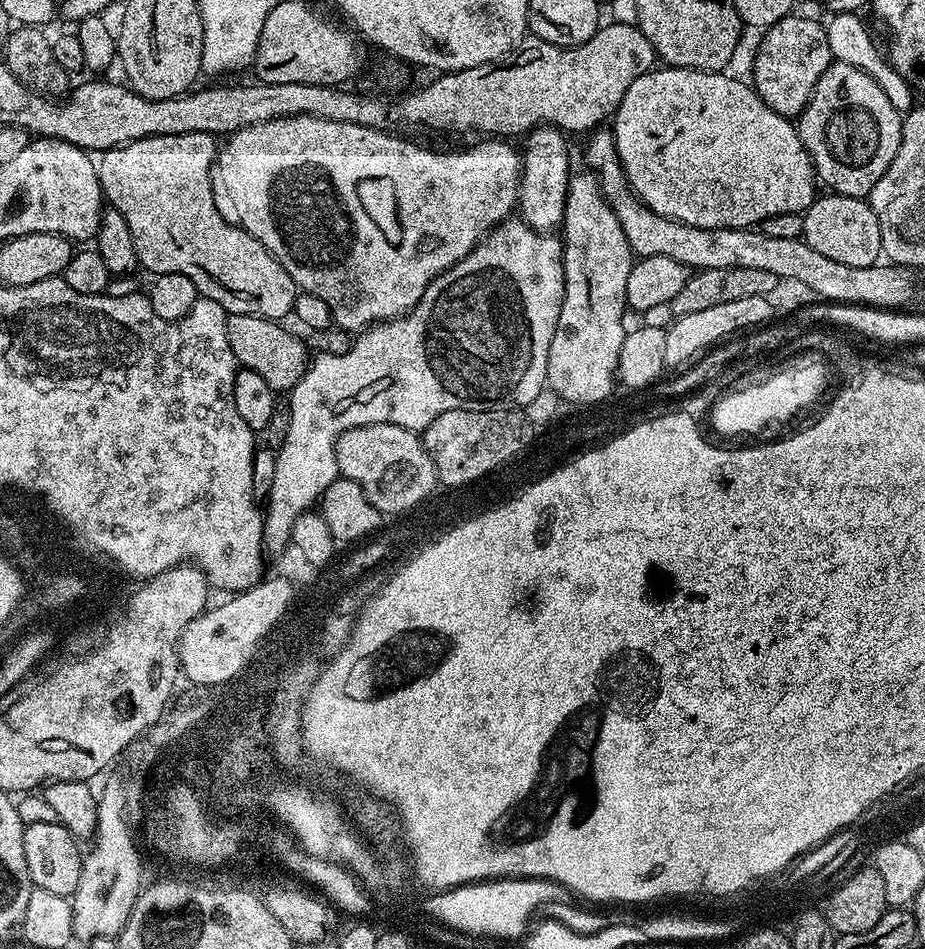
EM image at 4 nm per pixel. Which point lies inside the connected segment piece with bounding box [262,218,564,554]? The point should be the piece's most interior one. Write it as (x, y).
(479, 338)

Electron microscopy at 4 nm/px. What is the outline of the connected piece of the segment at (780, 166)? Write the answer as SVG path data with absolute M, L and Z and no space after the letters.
M653 67L652 71L634 78L630 90L622 94L622 102L616 107L610 120L610 131L616 139L618 158L624 167L628 185L636 192L636 197L654 214L667 220L676 220L679 224L695 228L751 228L759 226L766 218L774 214L805 213L818 195L818 177L808 157L806 146L800 140L797 125L791 119L775 112L758 93L751 83L740 80L724 72L703 72L693 68Z

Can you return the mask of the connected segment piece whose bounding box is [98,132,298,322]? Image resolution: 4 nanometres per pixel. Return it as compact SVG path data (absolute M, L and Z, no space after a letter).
M195 132L142 138L110 148L99 157L100 189L104 192L105 201L118 210L122 218L126 218L141 269L145 268L156 276L186 274L203 299L218 302L218 306L222 306L227 313L283 321L283 316L292 316L298 289L290 274L286 274L284 267L270 255L266 246L262 246L262 242L258 242L258 238L220 213L216 192L212 189L217 156L218 140L210 134Z

